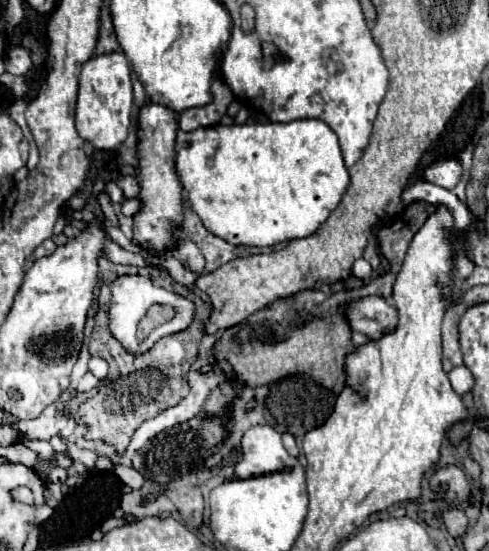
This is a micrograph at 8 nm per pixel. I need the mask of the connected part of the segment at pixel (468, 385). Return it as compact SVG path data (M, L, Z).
M465 365L451 369L449 381L451 381L451 387L455 389L455 393L461 397L473 391L473 373L469 373L469 369Z

